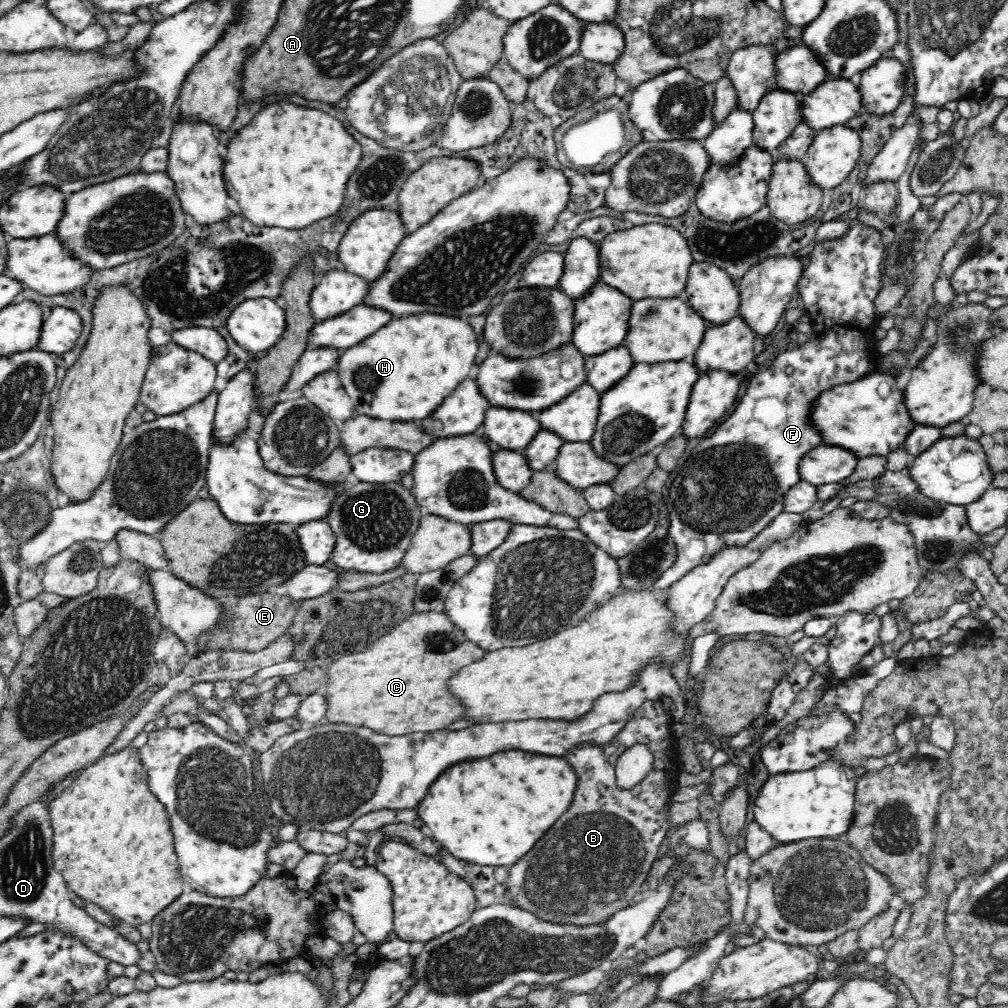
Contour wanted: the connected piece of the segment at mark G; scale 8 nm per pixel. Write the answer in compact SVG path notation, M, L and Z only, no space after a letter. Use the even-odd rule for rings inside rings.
M355 481L351 488L338 496L327 517L336 533L336 548L332 554L334 567L373 573L399 567L423 515L412 490L402 482L374 484Z

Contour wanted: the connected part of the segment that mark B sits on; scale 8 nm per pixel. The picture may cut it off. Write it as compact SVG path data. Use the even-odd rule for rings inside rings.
M661 699L646 700L628 719L628 722L605 744L584 741L568 749L566 756L572 760L578 775L578 790L572 808L564 812L558 822L524 854L508 872L506 899L508 904L533 914L542 922L567 924L568 926L590 926L603 924L612 914L631 904L640 886L648 878L648 871L654 860L660 857L660 844L664 842L672 822L670 805L676 792L678 776L683 773L682 759L672 749L673 734L670 726L674 723L669 707ZM643 744L654 756L653 770L634 788L624 790L615 782L615 765L625 750Z

